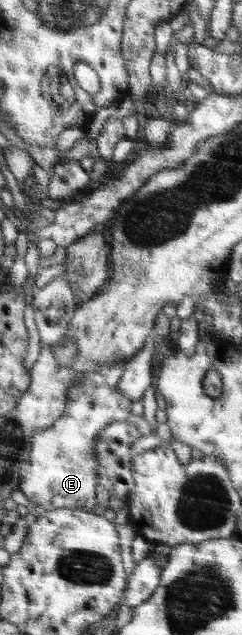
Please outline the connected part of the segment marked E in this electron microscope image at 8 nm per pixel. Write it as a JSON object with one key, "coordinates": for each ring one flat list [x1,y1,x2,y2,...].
{"coordinates":[[124,362,114,366,101,366,86,379,78,378,74,389,68,390,64,414,52,426,32,434,31,453,29,462,18,472,18,482,23,494,46,511,55,509,73,509,91,511,96,506,97,488,97,457,93,453,96,439,116,421,128,421,131,418,132,400,126,398,119,390,118,385,123,375]]}

